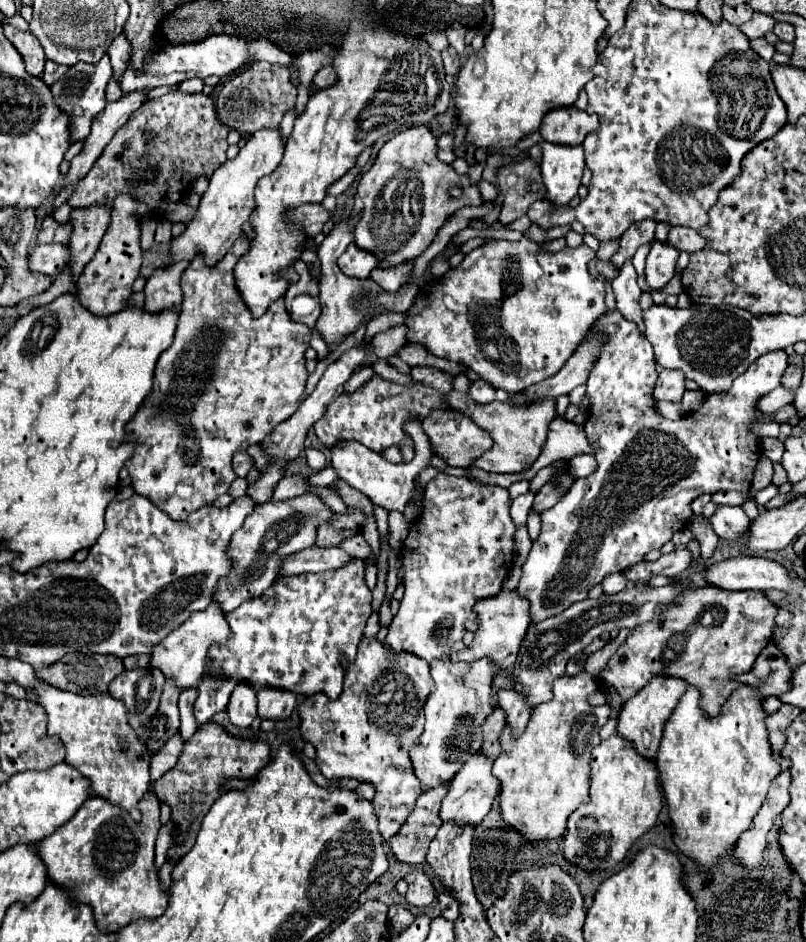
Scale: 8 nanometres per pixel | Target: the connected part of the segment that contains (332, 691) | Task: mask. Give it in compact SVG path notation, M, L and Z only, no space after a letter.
M352 558L348 566L318 572L318 574L298 574L292 578L278 578L264 596L244 602L240 608L228 614L228 622L232 626L232 640L224 646L212 646L210 650L210 666L204 676L204 686L198 694L198 704L194 708L194 716L198 724L208 722L216 712L226 708L236 680L248 678L252 686L274 686L292 690L296 694L312 696L316 692L324 692L330 698L338 698L344 680L344 666L340 664L340 656L348 656L352 660L356 656L358 642L362 638L368 616L372 614L372 592L364 582L364 560Z

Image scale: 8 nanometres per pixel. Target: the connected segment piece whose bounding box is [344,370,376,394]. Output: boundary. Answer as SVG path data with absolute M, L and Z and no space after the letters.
M356 370L356 374L352 374L352 380L348 382L348 386L344 386L344 392L346 394L356 392L360 386L364 386L366 382L370 382L374 376L376 376L374 370Z

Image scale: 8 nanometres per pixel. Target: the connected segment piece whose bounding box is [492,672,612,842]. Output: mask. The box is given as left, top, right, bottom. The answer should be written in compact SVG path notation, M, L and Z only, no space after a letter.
M580 672L576 676L560 676L554 682L554 698L550 702L542 702L534 708L530 722L526 730L516 738L512 736L512 730L506 726L506 730L500 736L502 752L494 760L492 774L502 784L500 794L500 808L502 808L502 820L524 834L526 840L550 840L556 836L562 836L566 830L568 816L578 808L580 802L588 798L588 778L590 778L590 752L600 742L600 726L606 724L606 720L612 714L612 708L608 704L592 706L588 698L598 692L598 680L596 676L588 672Z

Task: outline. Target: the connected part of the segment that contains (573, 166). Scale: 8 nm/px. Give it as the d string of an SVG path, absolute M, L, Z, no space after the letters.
M542 142L542 180L548 190L548 200L556 206L566 206L578 192L586 162L584 146L562 146Z

